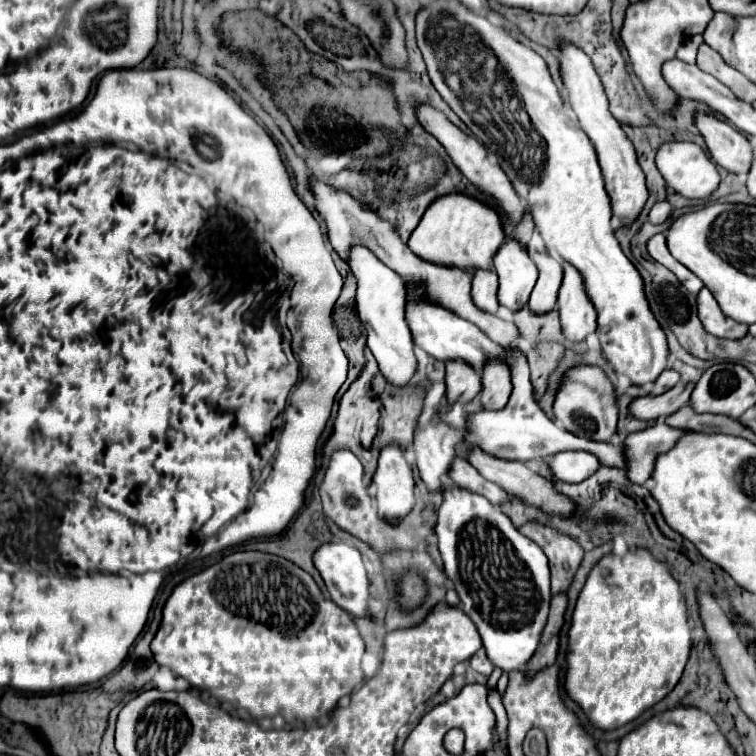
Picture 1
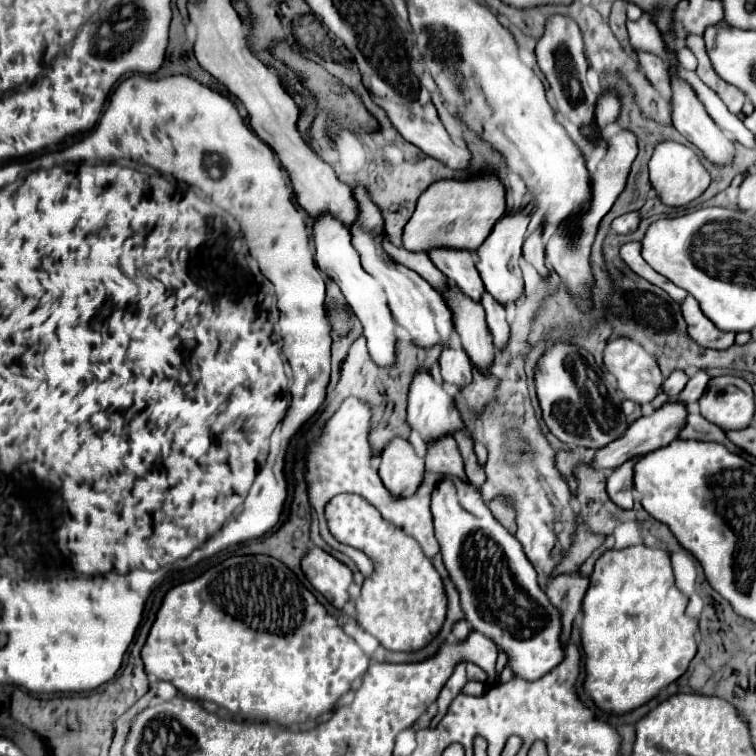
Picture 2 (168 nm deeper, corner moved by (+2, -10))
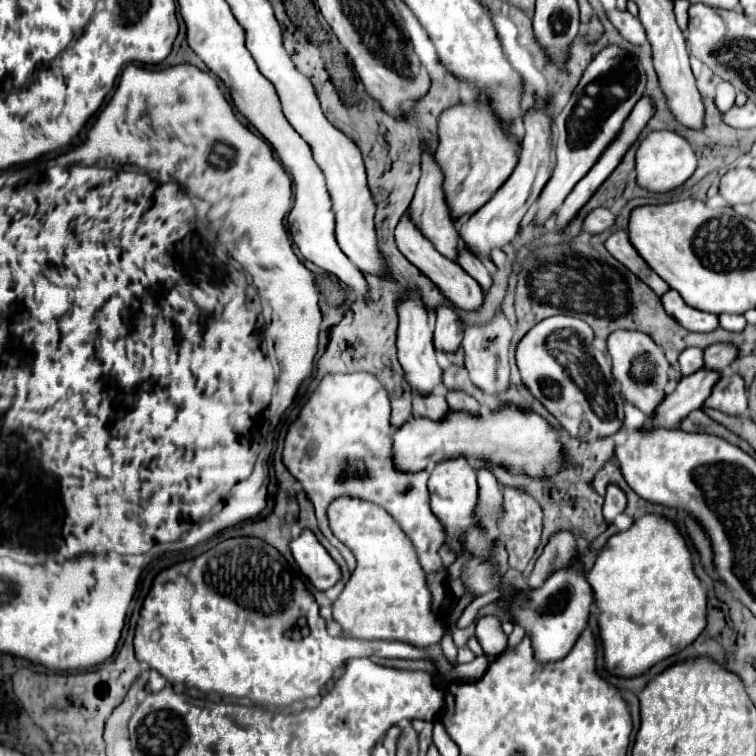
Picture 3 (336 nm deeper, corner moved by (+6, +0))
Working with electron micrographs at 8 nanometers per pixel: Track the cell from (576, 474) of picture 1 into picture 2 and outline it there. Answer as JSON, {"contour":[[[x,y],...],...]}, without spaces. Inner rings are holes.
{"contour":[[[675,401],[665,403],[665,405],[663,405],[661,409],[657,409],[653,415],[649,415],[649,417],[639,417],[639,419],[625,431],[625,435],[623,435],[621,439],[615,439],[615,441],[611,441],[609,445],[605,445],[603,449],[599,449],[599,451],[595,453],[595,457],[591,459],[589,467],[593,467],[593,469],[603,469],[603,471],[611,471],[611,469],[623,465],[625,461],[629,461],[629,459],[633,459],[633,457],[637,457],[637,455],[645,455],[645,453],[651,453],[651,451],[655,451],[655,449],[665,447],[667,443],[671,443],[673,439],[677,439],[677,433],[679,433],[679,429],[683,427],[685,417],[687,417],[685,405],[679,405],[679,403],[675,403]]]}

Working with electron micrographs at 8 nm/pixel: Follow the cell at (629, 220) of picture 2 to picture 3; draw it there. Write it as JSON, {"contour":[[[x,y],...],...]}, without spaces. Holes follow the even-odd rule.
{"contour":[[[595,209],[595,211],[591,211],[591,213],[585,217],[585,221],[583,221],[583,231],[593,233],[593,235],[603,233],[603,231],[607,231],[607,229],[613,225],[613,221],[615,221],[615,215],[613,215],[609,209]]]}

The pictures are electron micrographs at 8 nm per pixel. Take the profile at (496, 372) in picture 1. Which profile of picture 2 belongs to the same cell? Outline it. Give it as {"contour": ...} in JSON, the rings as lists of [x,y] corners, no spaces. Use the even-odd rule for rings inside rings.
{"contour":[[[449,285],[449,289],[441,291],[441,295],[443,299],[447,299],[447,305],[453,309],[455,329],[461,337],[463,349],[467,351],[473,367],[479,373],[489,375],[493,367],[495,345],[493,345],[489,327],[485,323],[481,303],[467,299],[455,285]]]}

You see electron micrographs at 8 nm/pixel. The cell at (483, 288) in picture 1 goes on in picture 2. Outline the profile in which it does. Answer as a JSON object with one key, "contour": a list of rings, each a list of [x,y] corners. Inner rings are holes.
{"contour":[[[439,249],[439,251],[431,251],[429,257],[449,277],[449,281],[461,289],[463,295],[467,295],[475,303],[481,301],[485,293],[485,283],[475,267],[473,253]]]}

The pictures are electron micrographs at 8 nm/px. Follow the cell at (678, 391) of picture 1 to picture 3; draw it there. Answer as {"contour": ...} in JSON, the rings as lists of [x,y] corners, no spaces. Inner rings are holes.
{"contour":[[[715,343],[705,349],[705,367],[715,371],[725,371],[739,355],[739,349],[729,343]]]}

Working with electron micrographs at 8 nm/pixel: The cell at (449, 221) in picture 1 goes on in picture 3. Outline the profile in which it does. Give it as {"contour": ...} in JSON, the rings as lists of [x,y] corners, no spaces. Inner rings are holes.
{"contour":[[[485,95],[469,103],[457,103],[443,111],[439,119],[439,147],[435,157],[443,169],[443,189],[451,217],[471,215],[491,199],[491,195],[509,179],[517,165],[519,143],[503,129],[499,117],[491,111],[491,101]]]}

